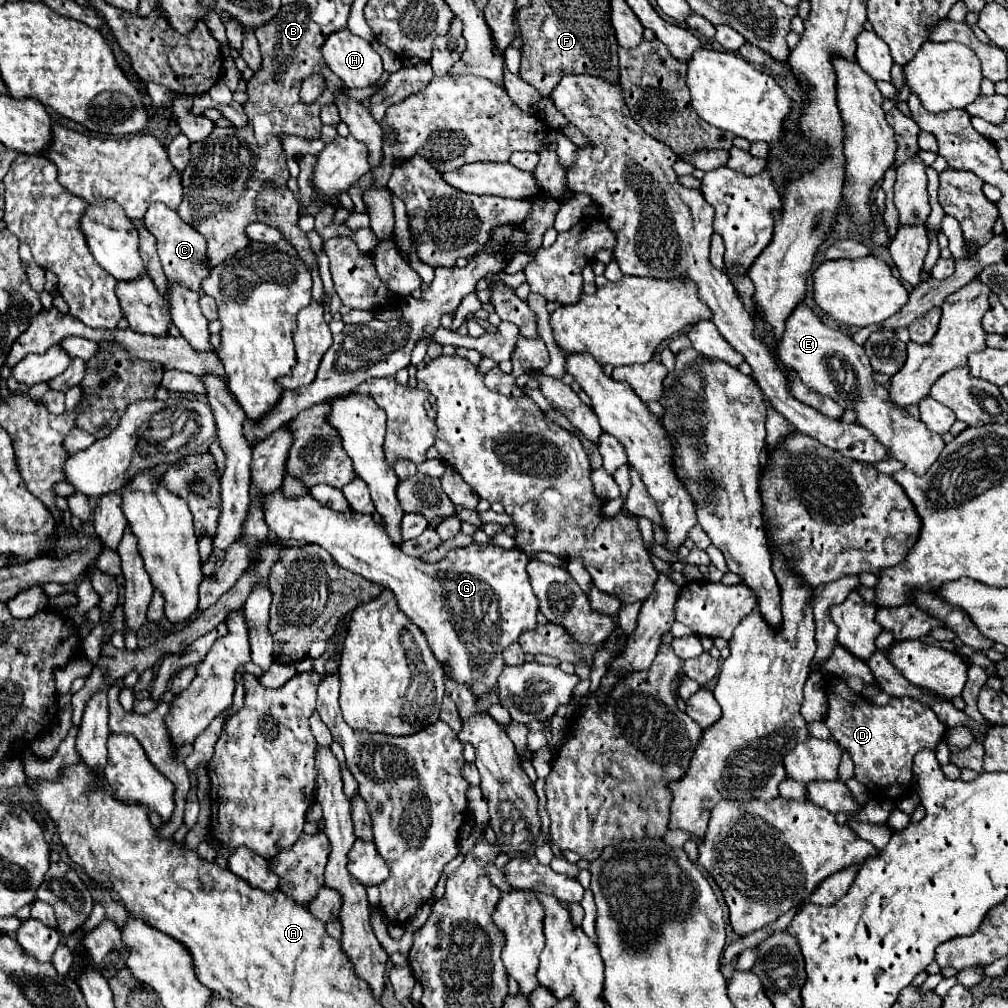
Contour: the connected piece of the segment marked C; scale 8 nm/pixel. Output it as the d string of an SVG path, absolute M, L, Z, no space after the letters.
M167 205L149 207L149 213L145 213L145 227L157 237L157 251L163 263L163 271L167 275L167 291L177 283L195 293L201 293L201 281L211 275L207 239Z

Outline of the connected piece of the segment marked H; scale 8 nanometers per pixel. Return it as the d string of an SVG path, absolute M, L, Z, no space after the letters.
M349 29L329 35L321 51L329 69L349 89L373 87L383 75L381 57L377 51Z

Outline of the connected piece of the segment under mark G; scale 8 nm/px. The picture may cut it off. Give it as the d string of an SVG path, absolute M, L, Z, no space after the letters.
M281 489L267 495L265 499L265 521L273 535L277 535L281 541L307 541L317 543L323 549L331 553L331 557L337 561L339 567L357 573L373 583L379 583L387 589L391 589L397 597L397 603L401 611L423 631L427 637L427 643L437 657L437 661L451 667L451 673L457 681L469 683L477 697L483 697L489 689L495 689L497 677L503 669L503 649L507 649L513 641L519 639L521 631L535 629L537 619L535 613L539 609L537 597L531 589L529 575L525 571L529 557L519 549L503 549L497 545L481 545L473 543L463 549L451 549L447 557L443 557L439 563L423 563L421 559L413 559L405 555L393 541L389 541L385 529L381 523L377 523L371 515L361 513L337 513L329 507L323 507L315 497L305 495L297 499L287 499Z

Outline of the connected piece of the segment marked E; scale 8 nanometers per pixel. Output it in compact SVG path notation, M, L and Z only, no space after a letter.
M799 305L789 315L785 321L785 333L773 351L783 365L797 371L811 391L831 397L843 409L855 411L855 423L873 433L873 437L887 447L889 457L901 461L907 471L923 475L937 461L945 447L941 435L929 431L923 421L915 419L907 409L897 407L897 403L891 401L889 391L873 379L875 371L865 355L865 349L845 333L827 327L807 305Z

